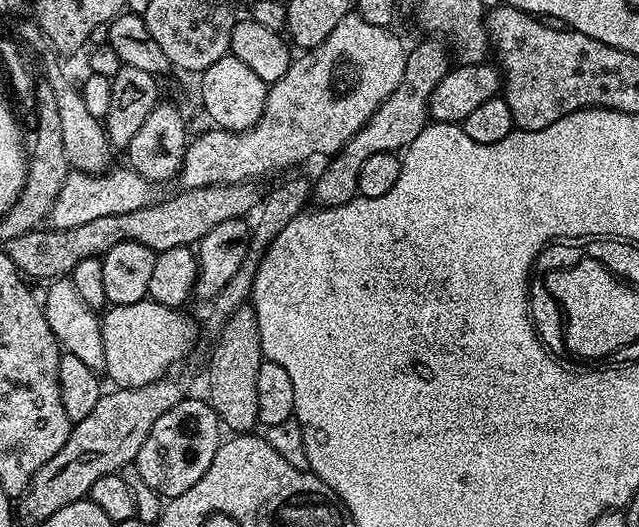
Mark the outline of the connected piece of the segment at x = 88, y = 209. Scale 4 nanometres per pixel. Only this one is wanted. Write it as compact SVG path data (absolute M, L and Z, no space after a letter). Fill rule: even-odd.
M130 165L112 166L102 173L68 170L65 185L61 185L61 193L57 193L57 201L49 216L49 223L54 230L73 229L77 225L85 225L85 221L94 221L96 217L109 217L113 213L133 213L133 209L141 209L152 202L152 184L137 174Z

